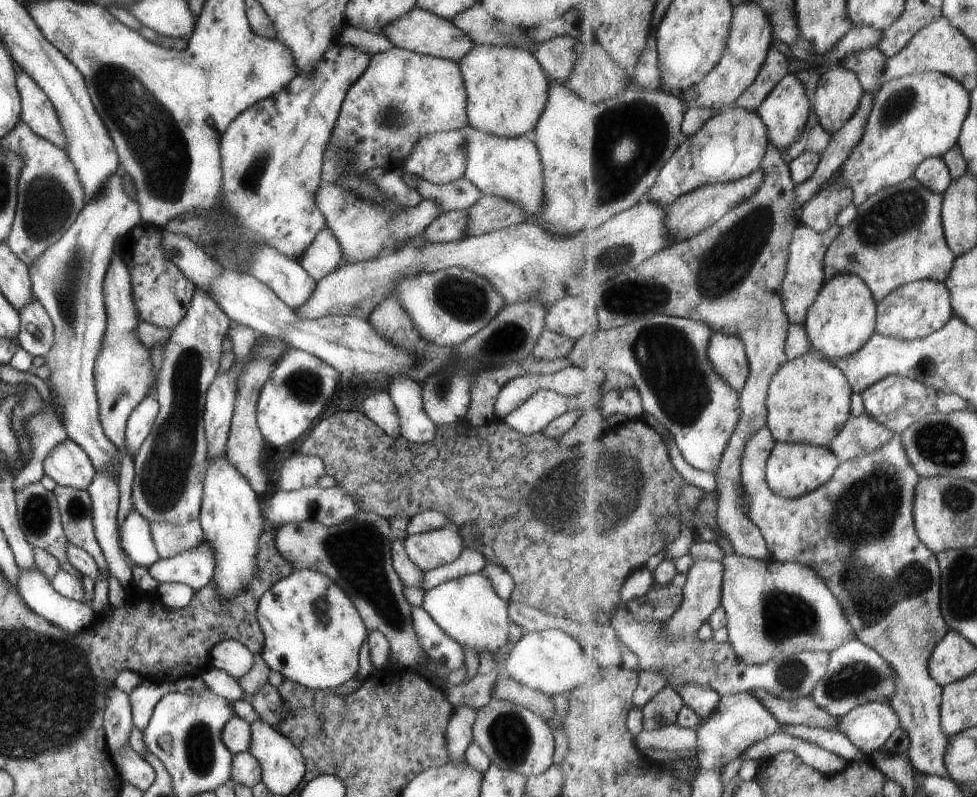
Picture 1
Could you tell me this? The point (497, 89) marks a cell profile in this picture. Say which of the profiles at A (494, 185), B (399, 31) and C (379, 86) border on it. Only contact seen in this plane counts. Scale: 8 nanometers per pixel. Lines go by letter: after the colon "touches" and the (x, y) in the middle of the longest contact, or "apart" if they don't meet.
A: touches (494, 134)
B: touches (466, 53)
C: touches (464, 91)

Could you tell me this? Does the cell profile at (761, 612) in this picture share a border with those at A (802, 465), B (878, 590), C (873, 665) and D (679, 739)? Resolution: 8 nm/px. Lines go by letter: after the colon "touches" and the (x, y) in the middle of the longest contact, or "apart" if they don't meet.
A: apart
B: touches (825, 584)
C: touches (844, 643)
D: apart

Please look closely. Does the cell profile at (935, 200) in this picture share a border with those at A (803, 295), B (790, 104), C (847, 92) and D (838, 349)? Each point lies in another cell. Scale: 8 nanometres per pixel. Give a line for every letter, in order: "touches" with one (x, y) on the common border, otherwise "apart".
A: touches (826, 253)
B: apart
C: apart
D: touches (862, 281)

